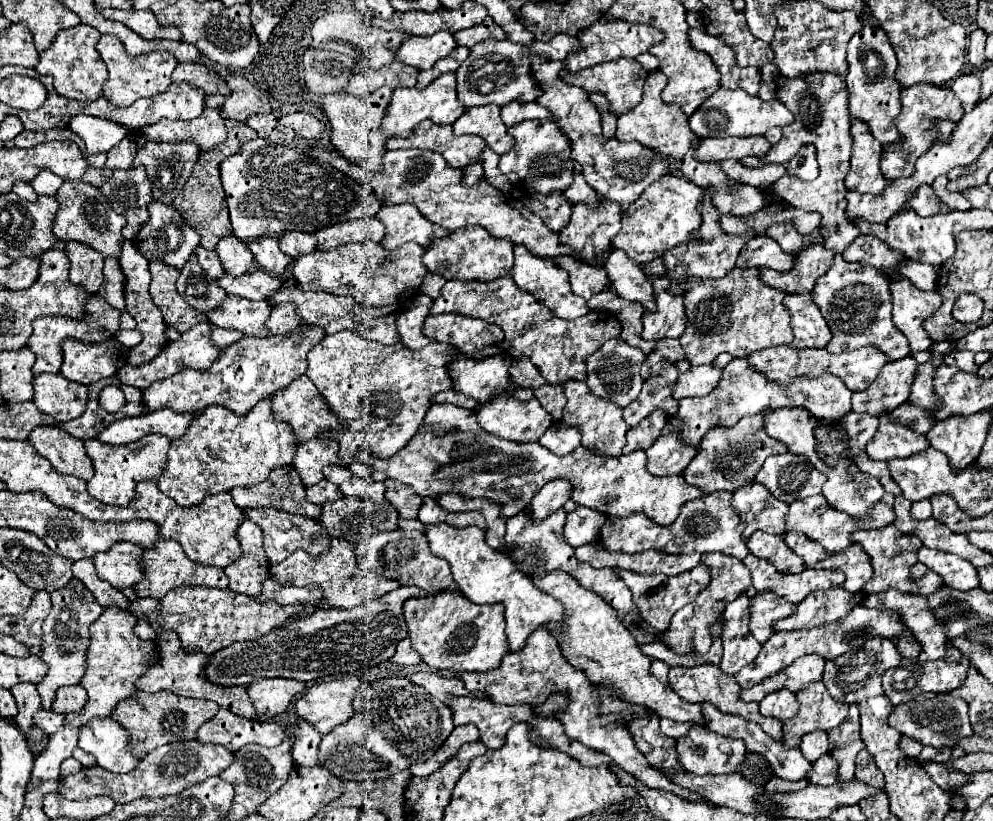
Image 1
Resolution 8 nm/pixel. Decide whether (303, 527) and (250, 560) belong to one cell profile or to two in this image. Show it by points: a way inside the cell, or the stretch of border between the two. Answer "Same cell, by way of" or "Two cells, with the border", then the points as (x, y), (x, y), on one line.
Two cells, with the border (245, 517), (248, 517), (262, 530), (264, 550), (271, 565)

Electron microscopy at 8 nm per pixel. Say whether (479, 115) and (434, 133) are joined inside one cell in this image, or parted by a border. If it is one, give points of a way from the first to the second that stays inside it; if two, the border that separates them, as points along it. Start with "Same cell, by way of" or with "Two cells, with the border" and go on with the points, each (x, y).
Two cells, with the border (451, 125), (454, 134), (479, 136), (487, 145)

